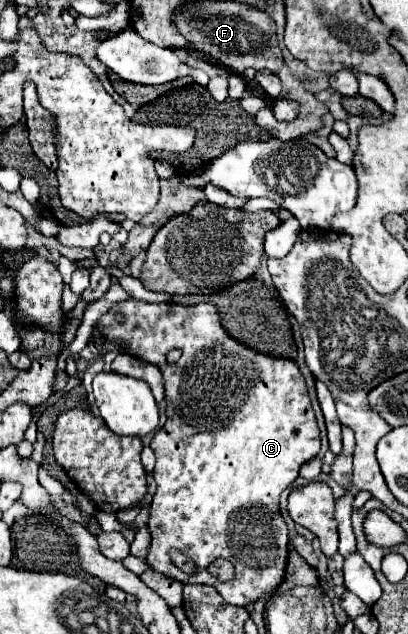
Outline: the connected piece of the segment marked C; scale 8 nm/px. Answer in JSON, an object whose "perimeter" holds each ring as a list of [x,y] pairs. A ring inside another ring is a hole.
{"perimeter":[[[129,298],[113,304],[109,312],[97,320],[93,336],[113,340],[119,344],[121,352],[133,354],[149,364],[157,364],[165,382],[167,422],[149,444],[157,456],[153,470],[157,492],[153,496],[147,522],[153,536],[147,564],[181,584],[213,586],[225,602],[233,606],[245,606],[247,602],[257,602],[265,594],[275,592],[285,576],[289,542],[289,530],[279,512],[279,496],[297,480],[299,468],[321,450],[315,412],[297,362],[249,350],[235,338],[229,338],[221,326],[219,310],[211,302],[181,306],[173,302],[149,304]],[[119,312],[125,314],[125,324],[115,320],[115,314]],[[173,348],[181,348],[183,356],[175,364],[169,364],[165,354]],[[169,548],[183,550],[187,558],[195,560],[199,572],[181,572],[171,562]],[[217,558],[225,558],[233,564],[233,580],[221,582],[207,572],[207,566]]]}

